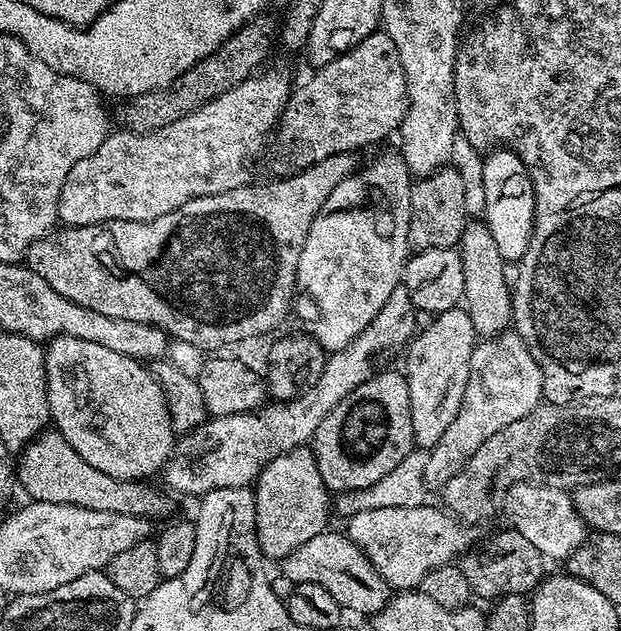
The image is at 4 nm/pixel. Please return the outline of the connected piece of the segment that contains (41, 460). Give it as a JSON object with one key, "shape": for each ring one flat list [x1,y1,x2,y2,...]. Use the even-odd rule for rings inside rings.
{"shape":[[45,430,39,433,35,439,20,451,17,460,17,482,18,485,29,494,31,500,57,502,58,504,77,505,83,509,106,510,110,513,128,514,133,517,157,520,167,515,173,508,173,502,168,493,161,493,155,488,151,488,148,483,136,480,119,480,108,476,94,466,83,460,73,446,63,438,56,430]]}

